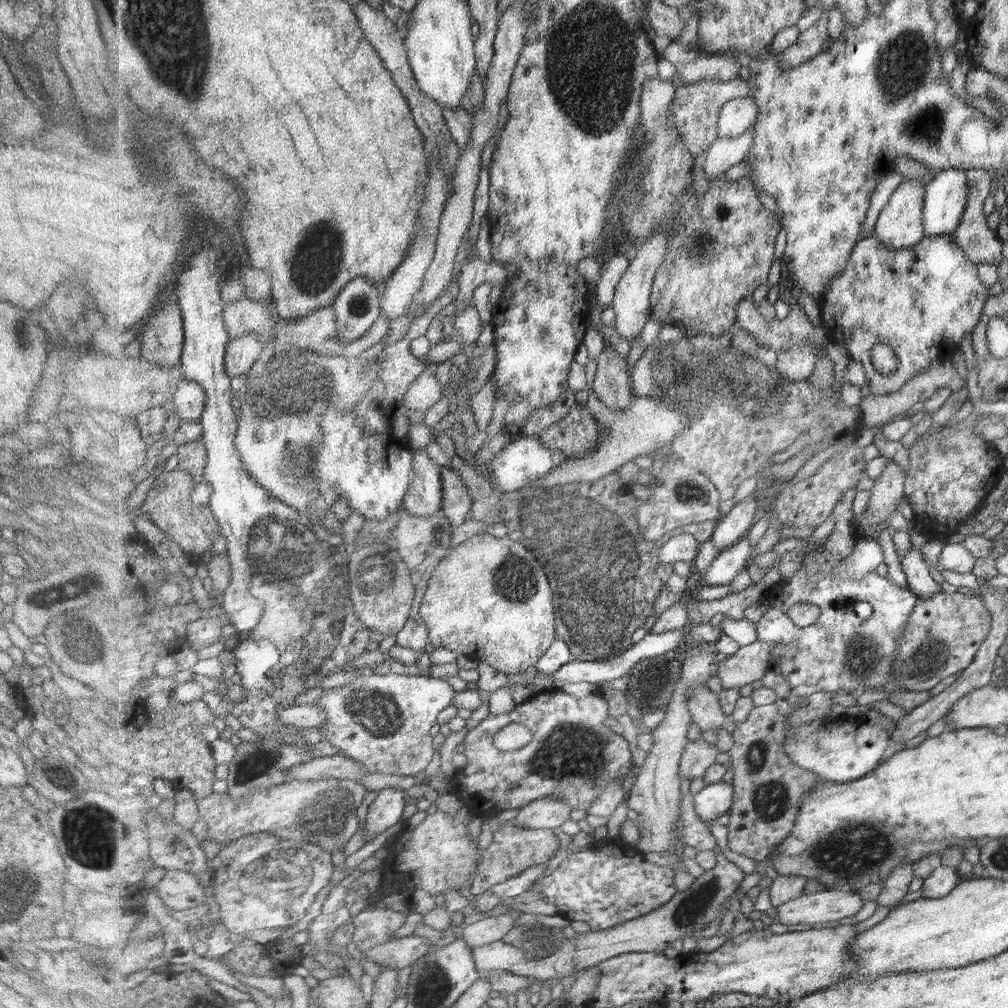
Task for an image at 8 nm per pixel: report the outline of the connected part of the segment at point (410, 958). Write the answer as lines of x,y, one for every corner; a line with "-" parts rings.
408,935
394,939
391,942
380,944
371,950
361,950
362,956
365,956
381,966
387,965
393,969
411,967
418,962
422,956
428,953
431,940
429,938

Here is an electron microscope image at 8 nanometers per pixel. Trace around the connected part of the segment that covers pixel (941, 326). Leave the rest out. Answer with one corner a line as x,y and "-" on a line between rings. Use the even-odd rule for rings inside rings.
874,231
870,236
860,237
853,254
851,254
851,262
847,264
847,270
841,272
833,282
831,282
831,288
825,290
823,294
823,302
820,303
820,329
825,330
829,342
842,345
850,355
851,361
857,361
864,364
867,371
868,382
870,386
870,392
873,394
891,394
897,392
905,386
904,384
912,378
915,373
925,372
929,367
933,366
941,358
951,358
952,354
955,354
957,350
961,348
961,340
965,334
971,335
975,332
978,325
984,322
986,311
983,309
987,298
989,298
989,287
985,285
979,276
977,276
977,264
970,260
970,257
966,256
963,249
957,244
952,235
927,235
919,244
911,248
902,249
890,249
884,244
880,243
880,238
-
885,344
894,349
898,359
898,369
893,375
883,374
879,372
872,361
872,352
878,345

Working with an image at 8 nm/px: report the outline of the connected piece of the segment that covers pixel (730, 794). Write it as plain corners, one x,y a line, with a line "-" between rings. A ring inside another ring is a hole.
719,782
706,785
695,795
695,809
697,815
703,821
716,821
725,814
730,814
733,808
733,797
735,796
734,784

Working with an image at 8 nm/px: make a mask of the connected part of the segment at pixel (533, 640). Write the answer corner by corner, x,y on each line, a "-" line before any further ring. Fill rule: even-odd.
484,532
458,544
439,563
428,581
420,613
428,627
428,642
435,649
448,648
473,661
486,661
498,672
517,674
529,666
535,667
559,638
554,598
555,591
545,569
527,546
510,536
498,538

